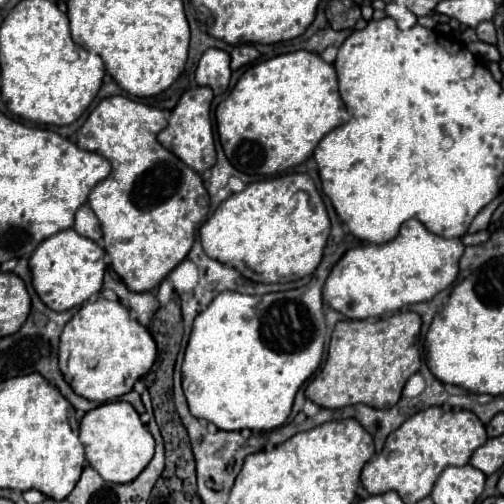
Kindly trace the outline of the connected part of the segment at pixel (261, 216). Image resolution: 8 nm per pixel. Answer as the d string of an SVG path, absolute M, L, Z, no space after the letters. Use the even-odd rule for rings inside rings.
M284 174L252 182L246 186L246 190L228 196L216 208L216 212L200 226L200 242L210 258L234 266L242 276L252 282L290 282L314 274L322 260L330 227L326 206L312 178L308 174Z

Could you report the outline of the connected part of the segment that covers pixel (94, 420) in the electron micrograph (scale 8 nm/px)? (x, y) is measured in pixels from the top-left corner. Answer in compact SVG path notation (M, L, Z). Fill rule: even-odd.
M108 402L90 410L80 422L80 440L86 448L86 460L90 466L106 482L114 484L126 484L138 478L154 456L154 438L128 402Z

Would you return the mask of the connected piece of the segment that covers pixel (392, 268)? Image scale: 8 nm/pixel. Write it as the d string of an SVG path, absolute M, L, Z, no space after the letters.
M408 220L392 242L348 250L330 270L324 284L324 302L346 318L364 320L396 312L406 304L432 300L456 280L462 252L464 244L460 238L440 238L426 230L418 220Z

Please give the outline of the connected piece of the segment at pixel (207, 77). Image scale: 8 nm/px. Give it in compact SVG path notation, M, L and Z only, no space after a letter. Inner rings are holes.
M210 48L202 54L196 68L198 86L210 86L214 94L224 94L230 82L230 56L224 50Z

